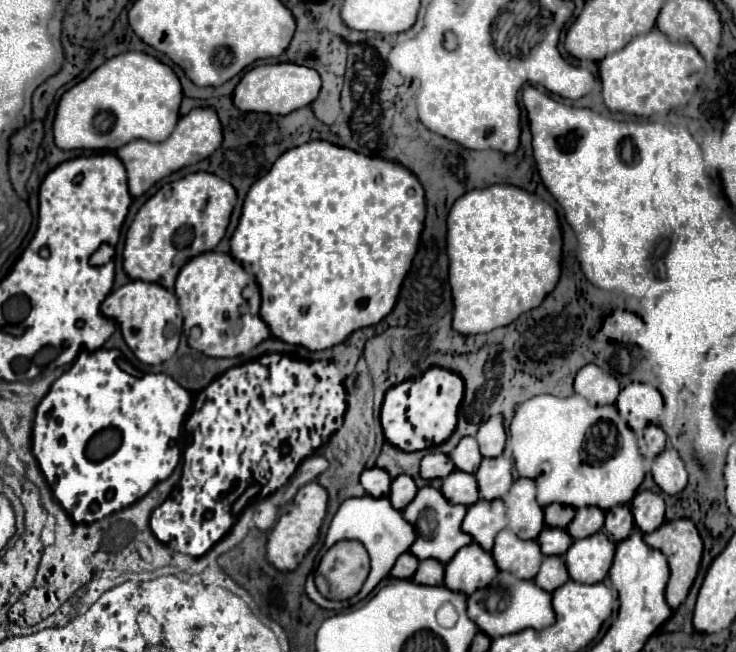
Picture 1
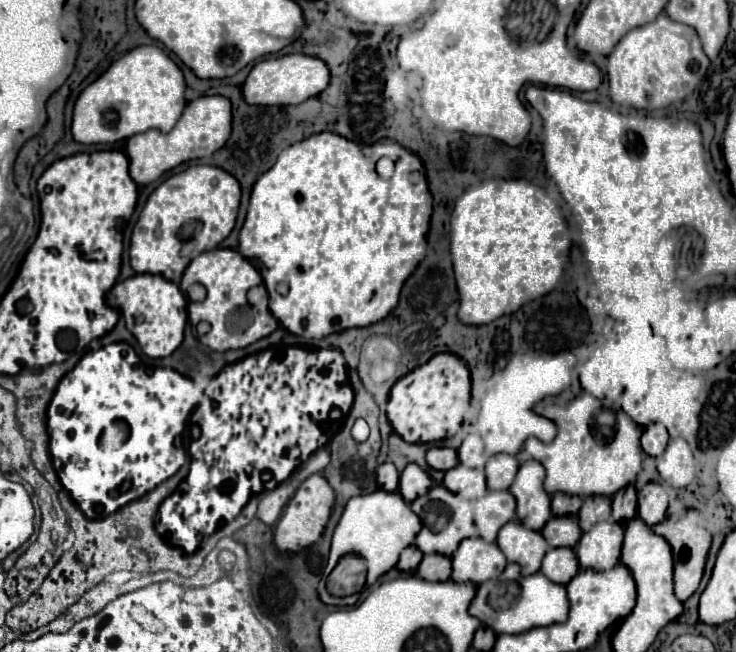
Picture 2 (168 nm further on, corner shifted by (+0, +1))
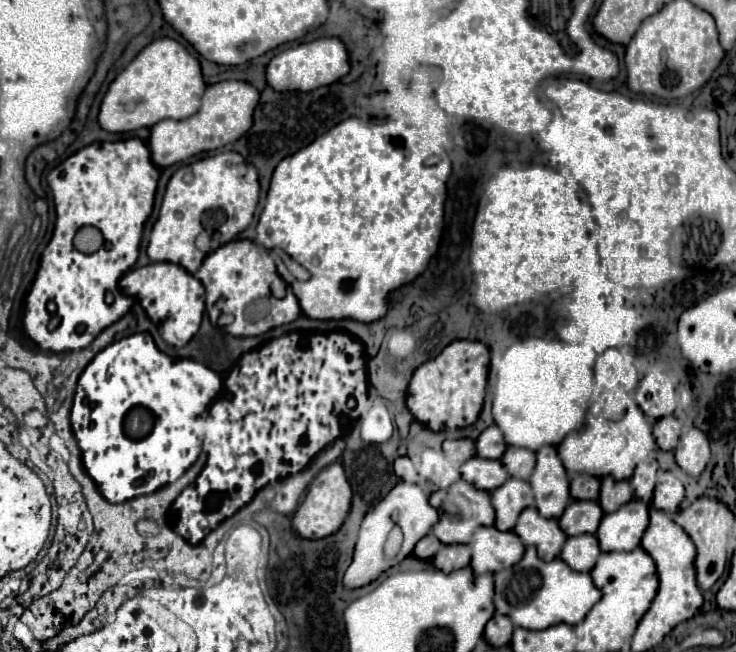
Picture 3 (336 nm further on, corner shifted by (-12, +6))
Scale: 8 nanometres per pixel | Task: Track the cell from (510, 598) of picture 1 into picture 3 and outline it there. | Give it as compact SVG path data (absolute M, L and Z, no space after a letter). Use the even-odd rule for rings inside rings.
M528 546L524 558L508 568L494 574L496 612L506 614L514 620L516 626L528 630L546 630L554 624L576 624L584 620L584 614L600 600L600 590L594 586L590 572L572 570L560 556L544 562L536 554L536 546Z

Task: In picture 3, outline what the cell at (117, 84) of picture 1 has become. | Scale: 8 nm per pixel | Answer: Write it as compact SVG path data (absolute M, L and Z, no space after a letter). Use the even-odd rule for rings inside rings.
M160 38L148 44L110 84L98 122L108 132L130 132L150 128L166 118L184 120L198 112L204 88L200 62L178 40Z

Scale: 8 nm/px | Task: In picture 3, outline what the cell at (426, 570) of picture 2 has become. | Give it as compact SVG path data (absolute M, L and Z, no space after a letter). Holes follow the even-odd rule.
M444 544L432 562L438 570L448 574L452 570L466 568L470 564L470 558L472 558L472 550L468 544Z

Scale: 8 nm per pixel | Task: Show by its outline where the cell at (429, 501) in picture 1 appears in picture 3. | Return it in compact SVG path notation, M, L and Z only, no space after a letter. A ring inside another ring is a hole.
M448 488L440 490L430 498L432 506L440 510L440 522L434 526L436 538L442 544L468 544L472 542L474 530L478 526L494 524L494 506L490 502L490 494L486 490L466 490L466 488Z

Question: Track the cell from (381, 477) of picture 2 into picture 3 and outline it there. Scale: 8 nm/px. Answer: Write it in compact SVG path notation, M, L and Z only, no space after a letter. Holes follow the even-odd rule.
M400 456L400 458L396 458L396 462L394 462L394 470L396 470L396 476L398 476L400 480L416 482L416 472L414 472L412 460L410 460L408 456Z

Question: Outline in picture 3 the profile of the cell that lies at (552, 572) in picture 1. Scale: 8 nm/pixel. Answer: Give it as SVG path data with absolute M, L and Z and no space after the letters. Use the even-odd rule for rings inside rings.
M580 534L576 538L568 538L564 544L564 550L560 558L572 566L576 572L590 572L592 566L596 564L596 558L600 554L598 538L594 534Z

